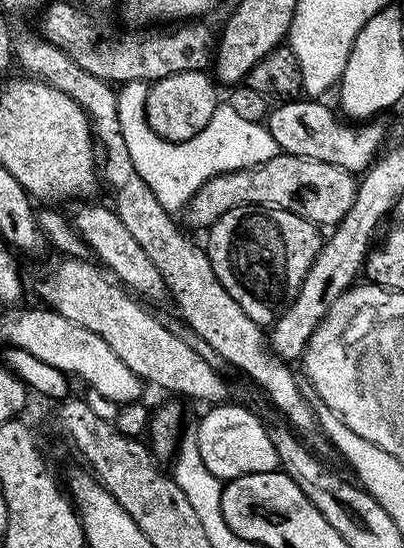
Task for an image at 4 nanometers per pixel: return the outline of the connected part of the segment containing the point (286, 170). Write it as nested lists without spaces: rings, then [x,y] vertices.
[[[280,152],[273,156],[273,160],[210,178],[187,203],[185,215],[189,225],[210,228],[225,216],[225,212],[238,206],[268,206],[293,212],[307,222],[315,223],[316,227],[333,228],[349,208],[353,208],[356,189],[356,175],[345,168],[337,168],[337,164]]]

